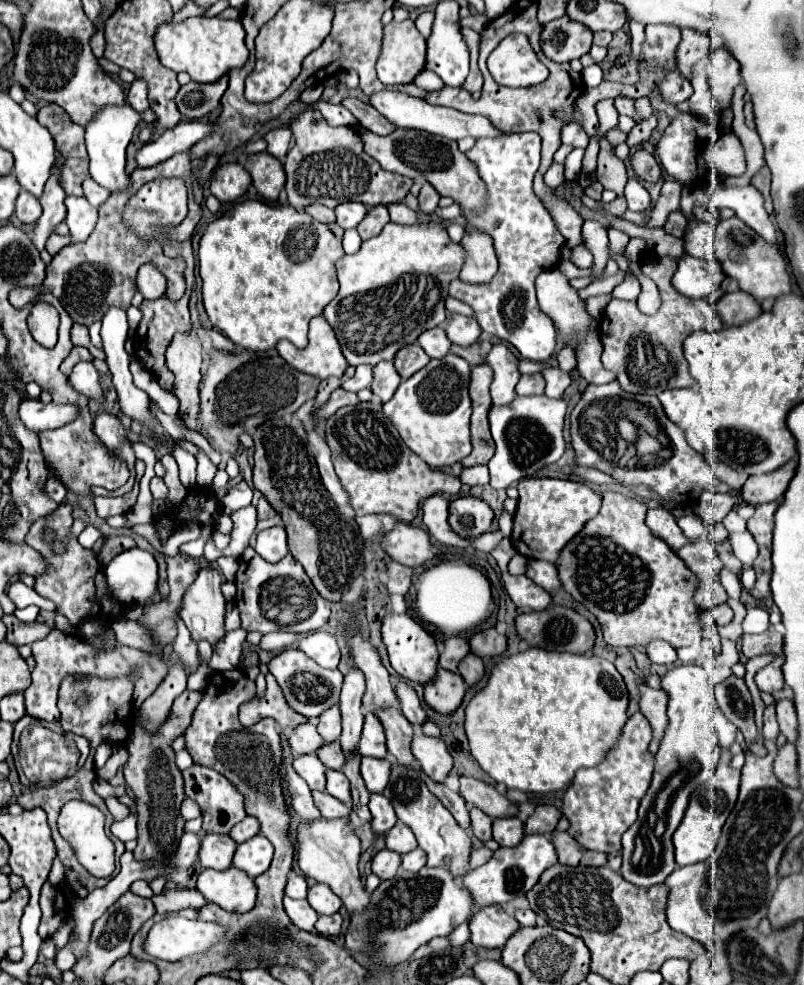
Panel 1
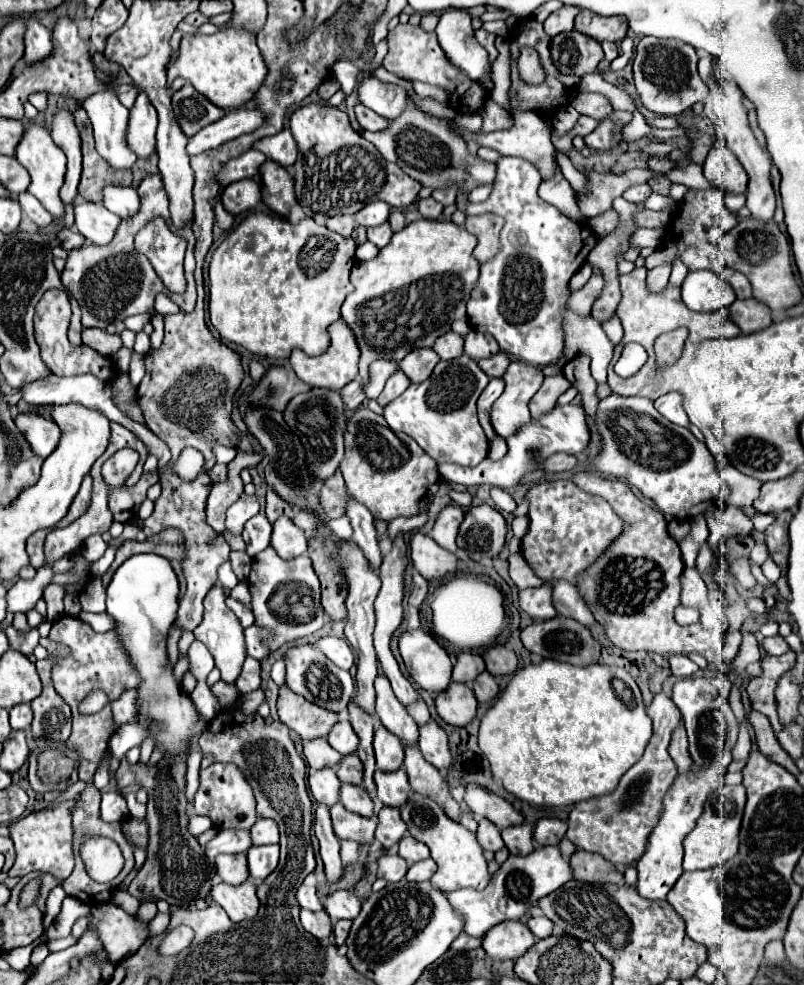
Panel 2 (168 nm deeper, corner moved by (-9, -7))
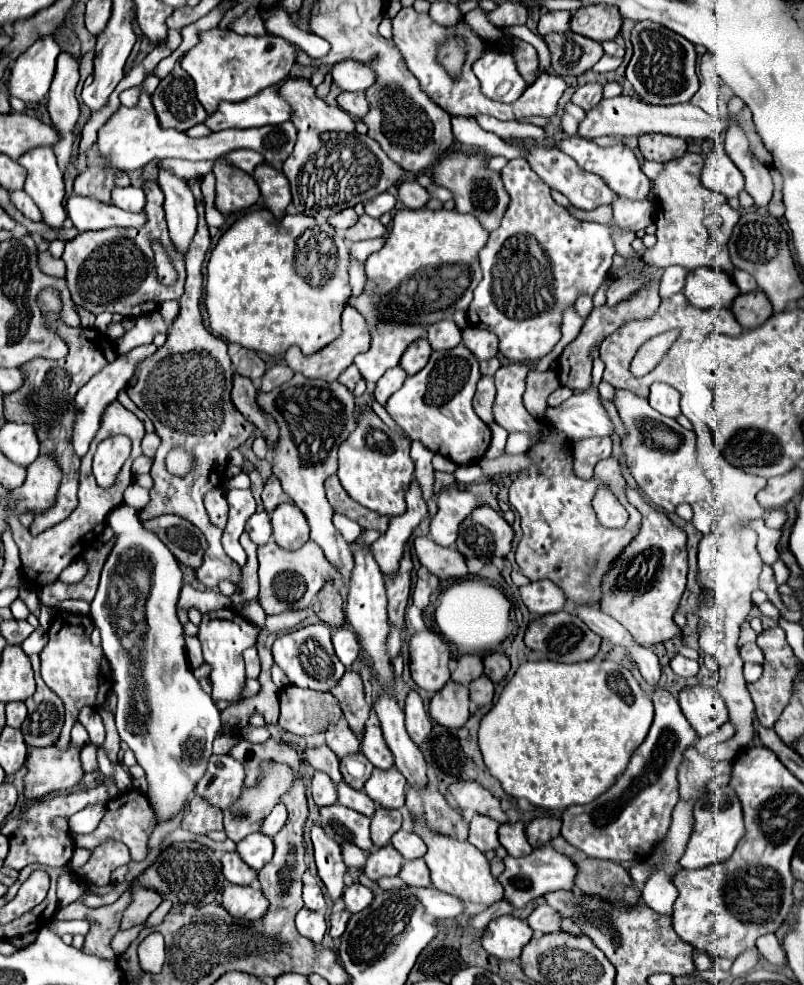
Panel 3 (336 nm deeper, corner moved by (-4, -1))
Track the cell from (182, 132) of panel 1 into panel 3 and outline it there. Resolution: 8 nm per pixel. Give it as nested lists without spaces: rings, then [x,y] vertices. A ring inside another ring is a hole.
[[[277,87],[265,89],[259,97],[251,97],[251,101],[241,103],[221,103],[219,109],[205,119],[205,125],[211,131],[223,131],[229,127],[249,129],[285,123],[291,119],[291,105],[283,101]]]

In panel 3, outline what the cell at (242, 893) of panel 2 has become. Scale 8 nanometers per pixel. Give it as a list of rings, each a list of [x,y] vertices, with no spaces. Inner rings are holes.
[[[225,885],[223,903],[221,905],[237,919],[257,921],[257,919],[265,917],[269,901],[265,899],[265,895],[259,889]]]

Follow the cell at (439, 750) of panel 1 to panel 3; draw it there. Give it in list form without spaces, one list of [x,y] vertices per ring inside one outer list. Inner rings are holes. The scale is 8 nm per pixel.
[[[409,691],[407,693],[407,699],[405,699],[405,727],[407,727],[407,733],[411,735],[411,739],[421,745],[427,735],[431,733],[431,717],[429,713],[425,711],[425,705],[419,697],[417,691]]]

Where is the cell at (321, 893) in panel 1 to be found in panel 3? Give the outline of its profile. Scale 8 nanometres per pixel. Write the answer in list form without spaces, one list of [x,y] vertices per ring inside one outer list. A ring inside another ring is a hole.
[[[353,883],[351,887],[345,889],[343,901],[345,901],[345,909],[347,909],[349,913],[359,913],[359,911],[363,911],[365,907],[371,905],[373,893],[371,893],[371,889],[367,889],[365,885]]]

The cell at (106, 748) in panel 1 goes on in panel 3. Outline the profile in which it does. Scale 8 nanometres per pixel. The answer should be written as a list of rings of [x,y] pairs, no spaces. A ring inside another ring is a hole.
[[[125,503],[107,515],[107,525],[113,529],[115,545],[103,565],[89,617],[101,631],[101,647],[111,665],[113,693],[117,695],[115,719],[119,737],[129,745],[137,757],[137,763],[145,769],[147,797],[159,825],[187,811],[189,797],[195,791],[197,781],[205,775],[209,757],[213,755],[211,743],[221,731],[219,709],[215,707],[211,695],[201,689],[199,681],[193,677],[191,665],[187,663],[183,625],[175,613],[183,585],[177,559],[153,531],[143,527],[137,511]]]

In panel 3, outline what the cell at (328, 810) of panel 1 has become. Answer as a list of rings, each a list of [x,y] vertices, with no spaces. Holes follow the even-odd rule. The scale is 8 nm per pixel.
[[[329,805],[319,809],[319,825],[339,845],[353,843],[361,849],[371,849],[373,841],[369,835],[371,819],[341,805]]]

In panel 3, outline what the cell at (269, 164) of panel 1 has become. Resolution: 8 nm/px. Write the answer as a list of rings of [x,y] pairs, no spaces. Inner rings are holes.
[[[261,163],[261,165],[257,165],[253,179],[259,185],[259,191],[261,191],[261,197],[267,205],[267,209],[275,217],[283,217],[287,205],[291,203],[291,191],[287,185],[287,177],[283,177],[283,173],[273,169],[271,165]]]

